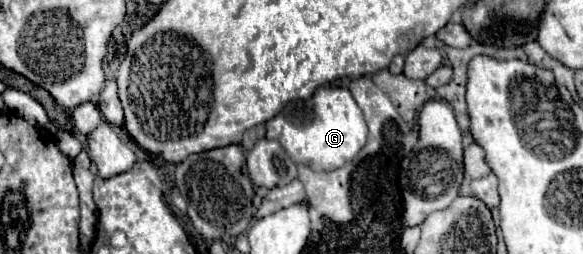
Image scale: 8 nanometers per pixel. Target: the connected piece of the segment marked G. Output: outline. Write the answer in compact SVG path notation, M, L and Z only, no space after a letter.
M321 86L307 102L291 102L265 126L269 140L277 140L291 160L305 164L315 172L341 168L353 160L367 142L367 124L363 112L347 88Z

